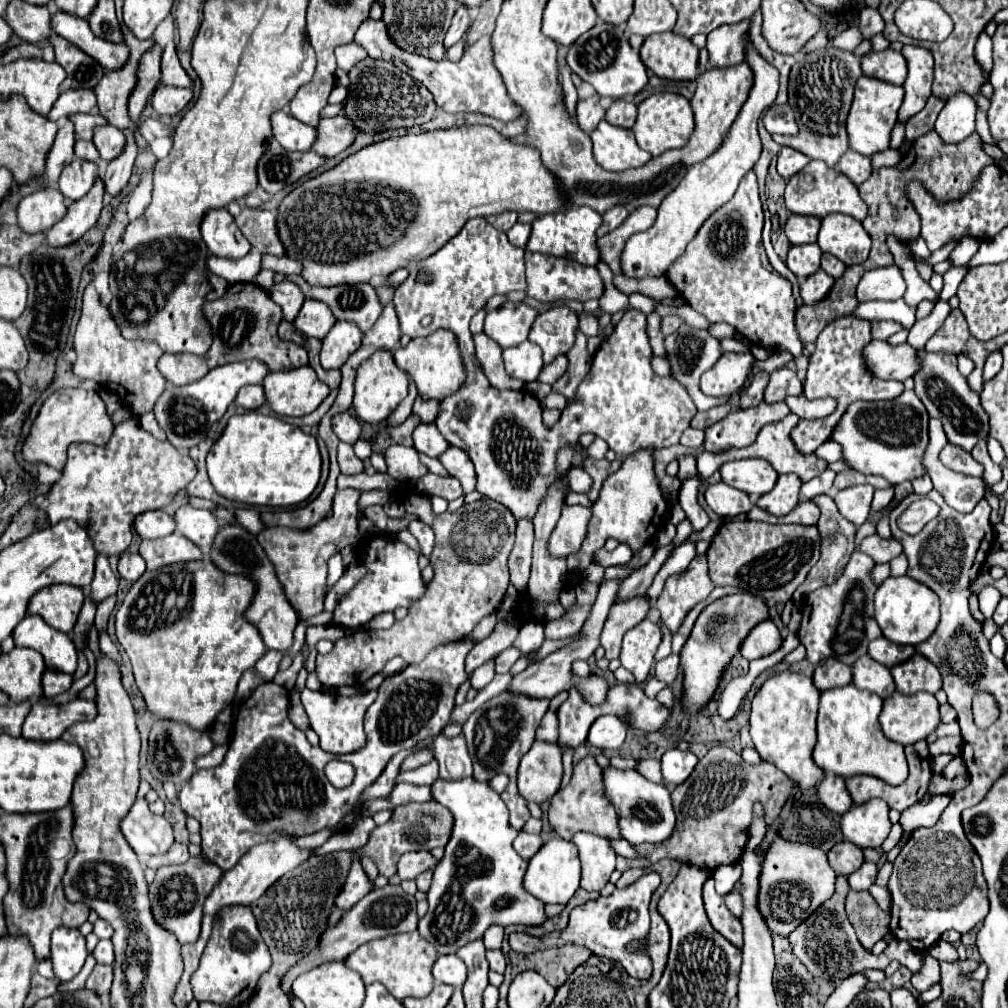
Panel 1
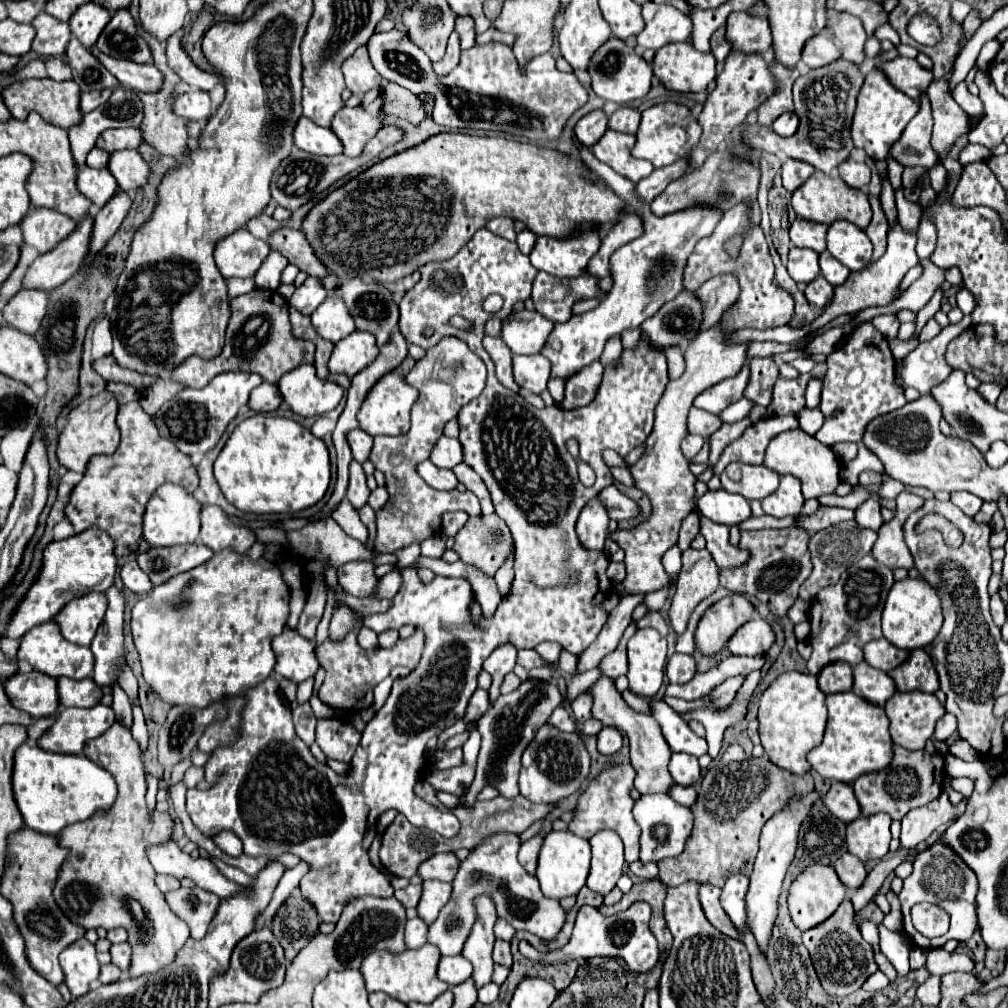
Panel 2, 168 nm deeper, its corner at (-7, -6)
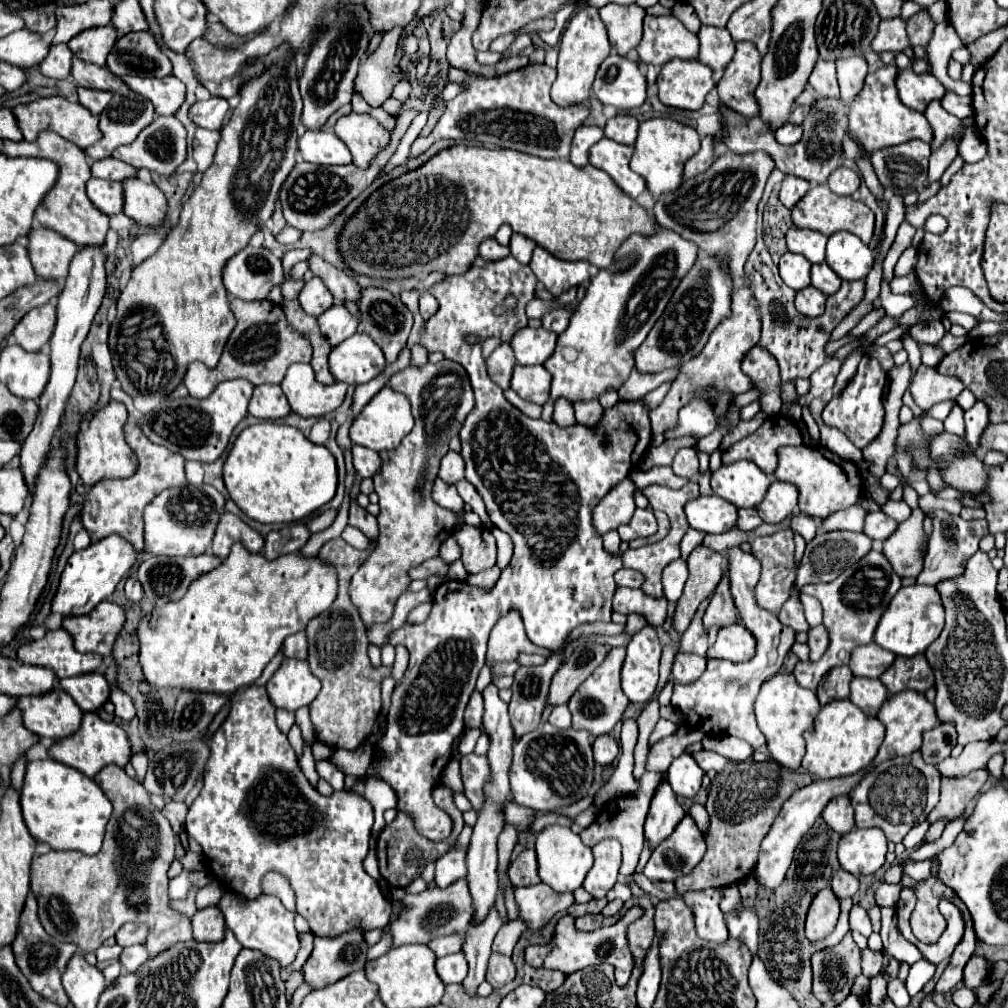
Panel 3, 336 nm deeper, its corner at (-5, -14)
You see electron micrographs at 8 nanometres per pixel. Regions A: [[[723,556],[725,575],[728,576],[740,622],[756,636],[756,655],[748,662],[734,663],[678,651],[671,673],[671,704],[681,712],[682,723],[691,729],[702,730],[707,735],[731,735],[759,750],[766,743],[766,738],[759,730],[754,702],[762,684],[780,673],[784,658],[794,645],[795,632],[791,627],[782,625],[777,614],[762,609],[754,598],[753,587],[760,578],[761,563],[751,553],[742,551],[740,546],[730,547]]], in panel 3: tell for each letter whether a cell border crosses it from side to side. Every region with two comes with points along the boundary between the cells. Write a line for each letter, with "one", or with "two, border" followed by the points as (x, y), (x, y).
A: two, border (707, 658), (705, 669), (698, 678), (689, 683), (673, 684)

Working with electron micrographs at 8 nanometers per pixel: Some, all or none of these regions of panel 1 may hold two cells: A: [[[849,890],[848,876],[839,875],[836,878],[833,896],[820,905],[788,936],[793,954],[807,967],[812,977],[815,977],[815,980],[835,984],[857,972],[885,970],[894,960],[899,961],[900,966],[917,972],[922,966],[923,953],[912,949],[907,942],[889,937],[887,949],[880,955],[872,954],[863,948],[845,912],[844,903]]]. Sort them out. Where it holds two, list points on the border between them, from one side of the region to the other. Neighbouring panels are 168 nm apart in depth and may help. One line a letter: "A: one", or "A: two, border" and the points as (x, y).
A: one

